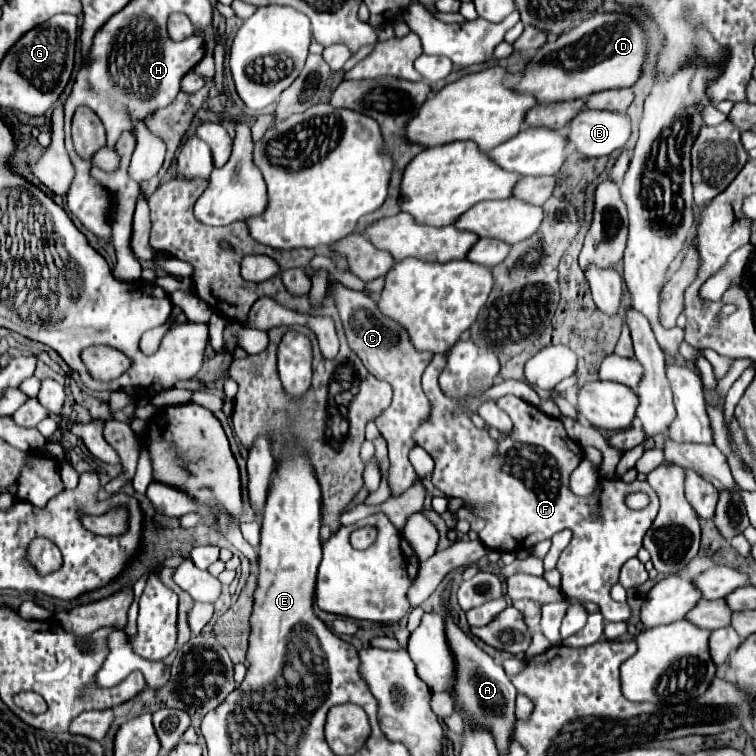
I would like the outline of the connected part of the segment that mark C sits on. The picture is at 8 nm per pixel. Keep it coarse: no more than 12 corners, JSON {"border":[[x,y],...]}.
{"border":[[334,285],[348,347],[392,385],[374,419],[388,441],[390,497],[416,477],[412,433],[430,413],[418,353],[398,323]]}

